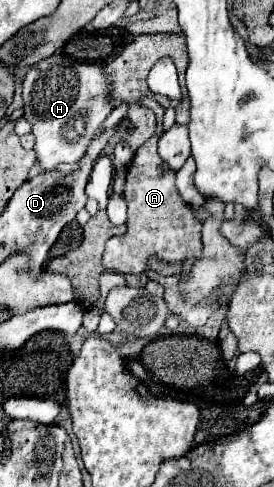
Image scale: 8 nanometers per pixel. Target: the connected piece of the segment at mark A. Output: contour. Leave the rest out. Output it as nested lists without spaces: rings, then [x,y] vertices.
[[[141,97],[141,105],[149,107],[157,115],[157,131],[151,139],[147,139],[135,153],[129,169],[127,169],[127,185],[123,191],[123,197],[129,207],[129,223],[127,223],[127,233],[121,237],[111,237],[107,241],[105,253],[103,253],[103,263],[107,271],[115,273],[145,273],[153,281],[161,285],[165,284],[162,276],[149,269],[147,261],[151,257],[163,259],[167,263],[183,263],[185,261],[185,276],[191,272],[193,263],[197,260],[197,255],[201,255],[201,223],[195,217],[195,211],[191,205],[187,205],[181,195],[175,189],[175,173],[167,171],[163,161],[159,159],[157,153],[157,141],[163,133],[161,123],[163,123],[163,107],[155,103],[155,99]]]

